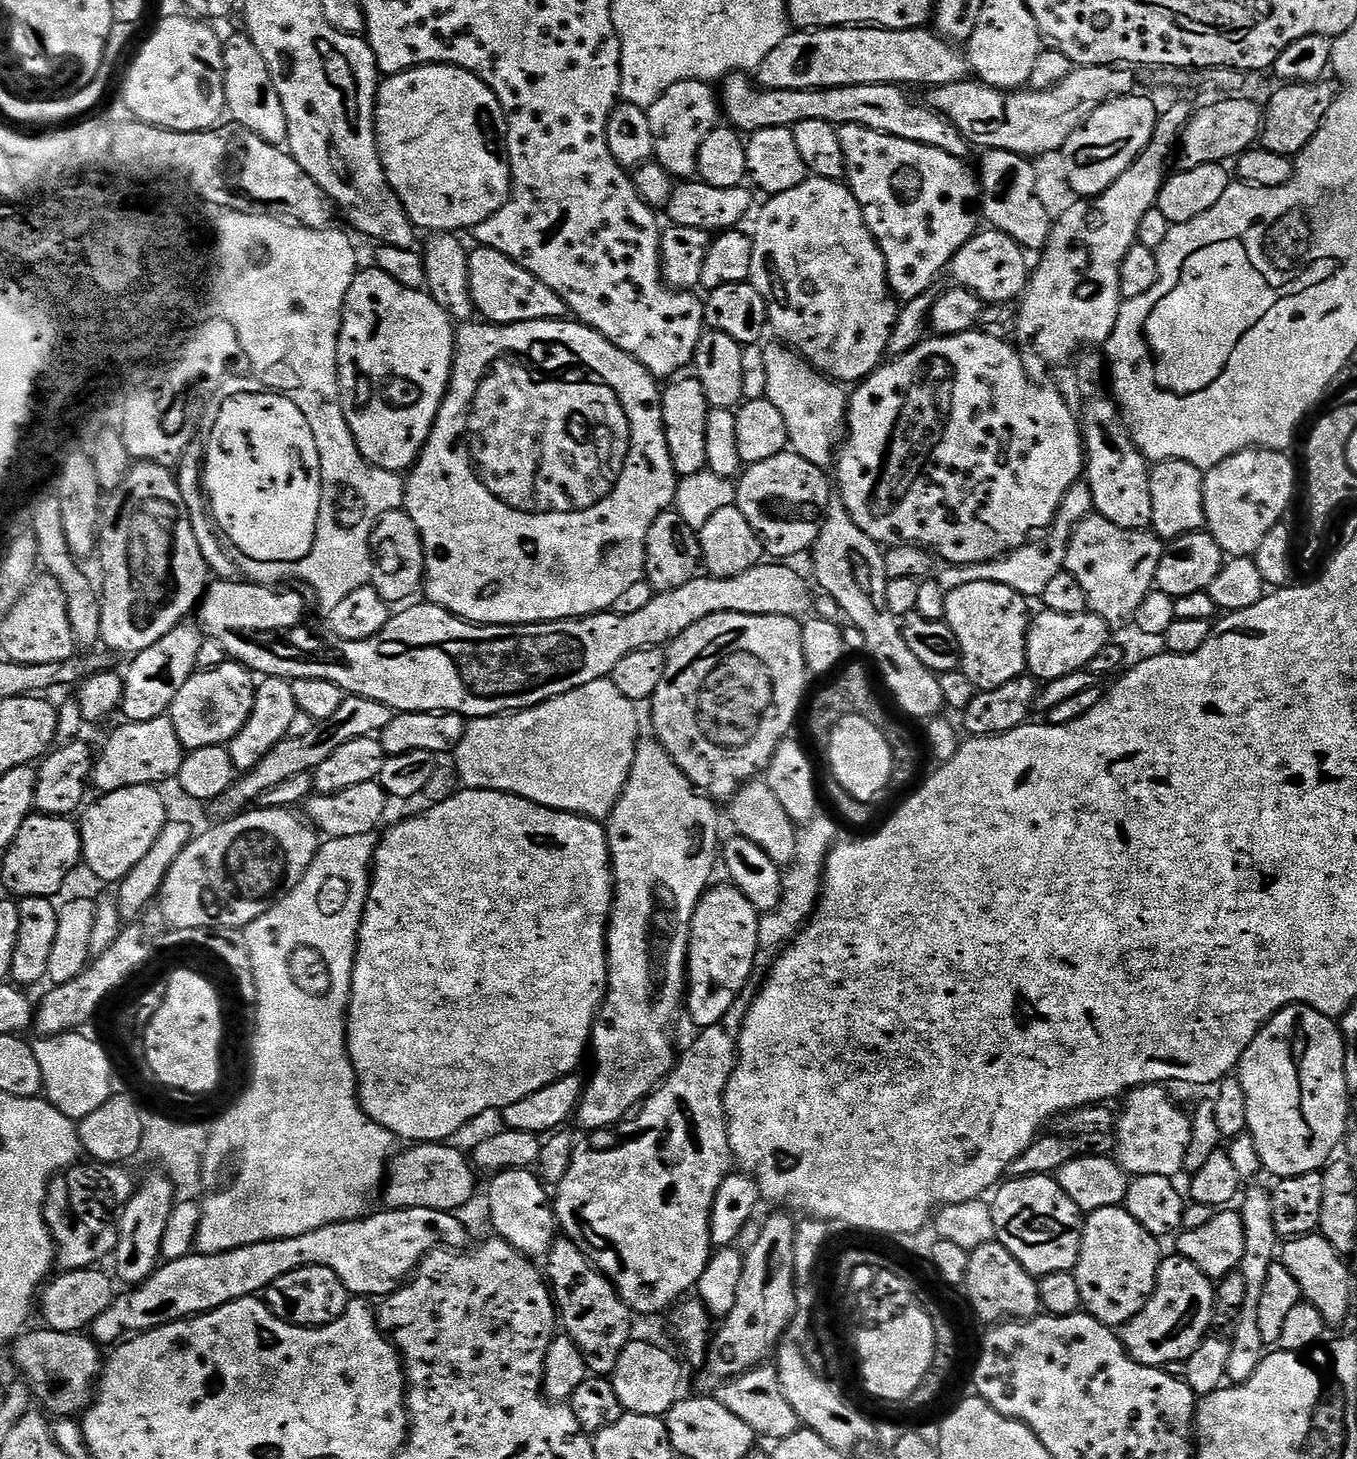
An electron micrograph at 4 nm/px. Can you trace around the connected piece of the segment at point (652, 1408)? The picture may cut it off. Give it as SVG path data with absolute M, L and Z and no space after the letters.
M629 1340L610 1379L614 1386L614 1394L618 1394L618 1402L622 1402L625 1413L664 1418L681 1395L679 1362L666 1349L659 1348L648 1340Z

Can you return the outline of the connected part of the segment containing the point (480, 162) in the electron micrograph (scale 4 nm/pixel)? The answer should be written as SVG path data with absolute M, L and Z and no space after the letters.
M422 64L419 68L410 68L396 76L381 79L376 90L376 145L386 178L404 207L405 214L417 229L425 228L425 233L460 234L463 233L463 228L475 230L479 224L486 222L486 218L494 215L512 195L512 167L508 164L504 111L494 90L490 90L490 86L486 86L486 82L482 82L482 78L478 78L470 70L455 68L452 64Z

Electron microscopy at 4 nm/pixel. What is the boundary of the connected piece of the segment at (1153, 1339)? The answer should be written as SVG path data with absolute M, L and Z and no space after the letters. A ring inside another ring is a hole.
M1179 1254L1165 1255L1156 1275L1156 1288L1144 1309L1123 1325L1124 1348L1133 1360L1151 1368L1179 1365L1209 1335L1213 1327L1212 1311L1216 1301L1213 1281L1194 1262ZM1208 1327L1210 1329L1208 1329Z

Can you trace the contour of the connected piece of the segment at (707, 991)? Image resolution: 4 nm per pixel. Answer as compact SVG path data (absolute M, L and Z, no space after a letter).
M730 882L723 883L709 887L700 897L692 915L692 932L688 936L686 1012L692 1015L693 1022L700 1030L714 1026L714 1022L718 1022L722 1014L726 1014L726 1010L734 1006L734 1002L740 997L740 991L753 979L752 967L756 964L756 952L761 951L758 942L761 913L754 906L750 906L750 901L746 899L746 894L742 894L742 890L738 890Z

